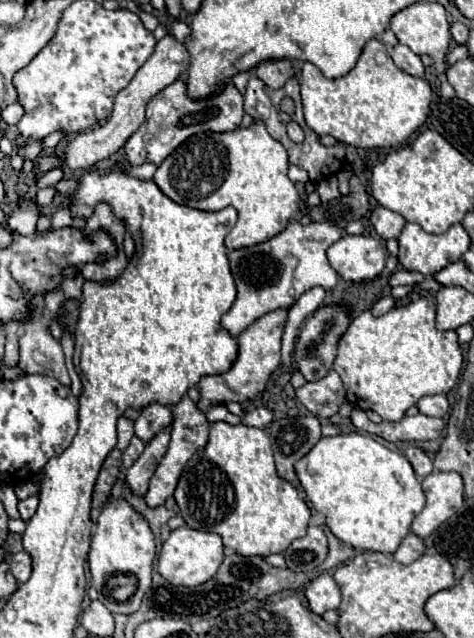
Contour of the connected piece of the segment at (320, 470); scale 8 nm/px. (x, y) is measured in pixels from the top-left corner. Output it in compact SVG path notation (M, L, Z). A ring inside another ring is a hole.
M343 433L321 437L317 445L295 463L295 473L307 499L325 515L329 531L355 549L393 553L409 533L413 517L425 507L425 495L409 459L369 435Z

